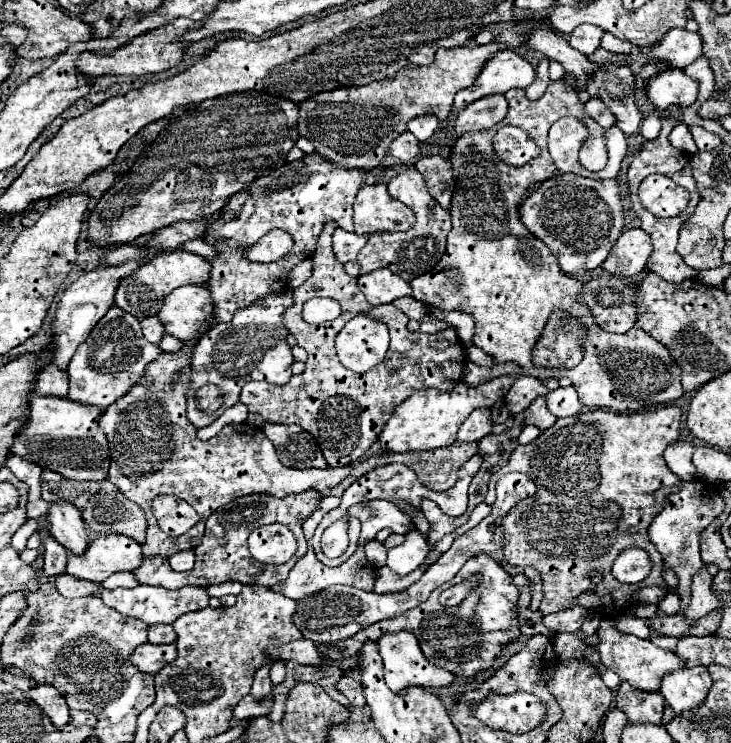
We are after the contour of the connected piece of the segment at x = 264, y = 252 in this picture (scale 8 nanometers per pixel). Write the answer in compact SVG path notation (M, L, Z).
M264 236L248 248L246 258L252 262L264 262L266 264L266 262L276 262L276 260L284 258L286 254L290 254L290 250L292 250L292 244L270 244L268 236Z

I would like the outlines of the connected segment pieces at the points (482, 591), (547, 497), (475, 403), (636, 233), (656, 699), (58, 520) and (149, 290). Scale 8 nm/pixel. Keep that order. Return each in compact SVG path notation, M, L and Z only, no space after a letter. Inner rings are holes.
M486 554L472 556L472 566L462 566L460 572L450 582L442 584L442 588L446 590L448 586L454 586L458 582L466 582L474 576L480 576L478 584L470 590L470 594L456 608L446 608L446 606L438 604L438 596L442 590L436 588L430 594L430 598L426 602L422 602L420 606L416 606L414 610L404 612L400 616L394 616L390 620L382 620L370 628L364 628L362 632L354 634L348 640L338 642L344 652L344 660L338 662L338 668L342 668L342 670L354 668L354 664L356 664L354 652L358 652L358 648L364 640L376 642L382 632L398 632L398 630L412 632L418 638L424 656L432 664L436 664L452 674L468 678L468 676L478 674L480 670L490 668L494 658L500 654L502 646L520 634L518 620L516 620L518 618L518 608L516 608L518 588L512 584L510 574L496 560L492 560Z
M666 406L666 408L654 410L654 412L616 414L616 412L604 412L604 410L588 410L578 416L558 418L554 422L554 426L542 430L542 434L534 442L518 446L512 452L510 462L492 474L492 478L488 482L486 496L494 496L492 492L494 492L494 484L498 482L498 478L512 472L512 470L528 474L538 488L534 498L520 500L504 516L504 520L502 520L502 526L504 526L502 550L504 550L504 556L510 564L532 566L540 572L544 598L542 598L538 610L542 614L560 612L564 608L570 608L572 606L570 600L574 596L578 596L584 590L596 590L604 598L602 616L616 618L622 614L622 610L626 606L630 606L626 598L630 596L630 592L634 592L634 586L644 588L644 586L652 586L652 584L658 584L658 586L664 584L662 556L648 538L648 526L652 524L654 516L662 510L664 498L670 492L680 490L680 478L670 472L670 468L666 466L664 456L662 456L664 448L678 438L680 416L682 416L680 408ZM624 546L640 546L654 560L650 576L638 584L622 584L610 572L612 562L616 560L618 552L624 550ZM594 570L600 570L604 574L600 584L592 582Z
M502 376L488 384L480 384L476 388L466 388L458 384L454 390L440 391L436 389L416 390L390 416L384 430L380 432L380 446L388 452L410 452L410 450L434 450L440 446L448 446L456 440L456 432L460 424L472 414L476 408L490 408L500 396L504 396L514 382L516 376Z
M630 228L616 240L602 268L614 276L636 276L646 268L650 252L650 236L642 228Z
M622 682L616 692L616 708L622 710L632 724L660 724L664 700L660 692L642 692L630 682Z
M50 502L48 514L48 530L50 534L70 552L84 552L88 546L88 534L84 528L84 520L80 512L68 502Z
M186 250L160 252L158 256L154 256L154 260L142 264L142 268L134 272L134 276L126 276L126 280L120 280L116 288L116 306L120 306L124 312L136 318L154 316L162 306L162 298L170 294L174 288L184 284L204 284L208 276L210 276L210 264L206 262L206 258Z

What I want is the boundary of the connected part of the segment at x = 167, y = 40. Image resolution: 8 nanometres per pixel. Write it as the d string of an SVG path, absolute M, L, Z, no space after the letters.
M176 18L174 24L166 24L162 28L154 28L154 32L144 32L142 36L136 36L130 40L130 44L124 44L122 48L116 48L112 54L102 52L82 52L78 56L78 70L86 76L98 76L98 74L124 74L124 76L140 76L140 74L154 74L172 68L184 52L184 44L178 42L178 36L182 36L186 30L198 28L200 22Z

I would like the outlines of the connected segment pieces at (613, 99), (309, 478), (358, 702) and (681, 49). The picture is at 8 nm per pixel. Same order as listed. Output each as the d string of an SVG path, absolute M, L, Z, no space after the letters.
M602 64L596 78L588 84L590 98L600 98L616 116L616 126L626 134L636 134L642 112L636 106L636 86L630 68L622 64Z
M198 338L182 342L182 348L178 352L164 352L154 360L154 364L148 364L146 376L142 384L136 384L130 388L130 392L122 398L118 398L114 404L110 404L108 410L100 416L100 430L106 434L110 442L110 474L108 480L118 486L118 490L132 502L136 502L146 514L150 514L150 502L156 494L172 494L178 498L184 498L190 502L196 512L206 518L210 512L218 510L222 504L232 502L234 498L254 494L254 492L266 492L278 498L284 498L294 492L304 492L308 488L314 488L318 492L330 490L336 486L342 478L350 474L350 466L342 468L326 468L326 470L296 470L286 468L278 458L274 444L262 434L260 428L250 426L248 422L242 424L226 424L220 434L216 434L210 440L200 440L196 436L194 424L186 420L186 392L190 388L190 360L194 354Z
M342 676L342 680L336 684L336 688L350 700L352 706L358 706L362 708L366 702L364 702L364 694L360 690L360 682L352 676Z
M684 28L668 30L664 40L652 48L640 48L640 46L624 42L624 40L618 40L610 32L604 32L600 46L608 52L632 54L634 70L638 66L646 64L648 58L662 58L674 68L684 68L702 56L702 36L698 32L688 32Z

